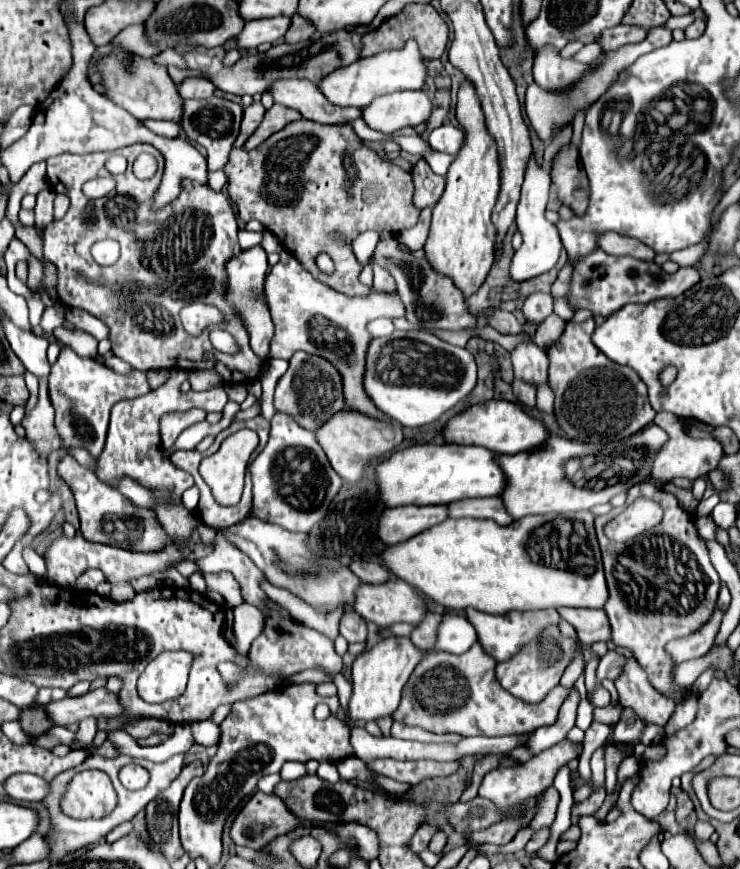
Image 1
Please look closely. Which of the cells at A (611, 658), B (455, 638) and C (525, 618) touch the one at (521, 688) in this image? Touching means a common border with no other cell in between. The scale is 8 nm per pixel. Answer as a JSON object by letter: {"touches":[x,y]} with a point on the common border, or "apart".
{"A":"apart","B":"apart","C":{"touches":[527,642]}}

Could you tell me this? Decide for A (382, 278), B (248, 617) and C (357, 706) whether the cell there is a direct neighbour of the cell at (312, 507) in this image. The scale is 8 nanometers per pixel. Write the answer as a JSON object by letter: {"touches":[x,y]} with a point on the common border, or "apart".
{"A":"apart","B":"apart","C":"apart"}

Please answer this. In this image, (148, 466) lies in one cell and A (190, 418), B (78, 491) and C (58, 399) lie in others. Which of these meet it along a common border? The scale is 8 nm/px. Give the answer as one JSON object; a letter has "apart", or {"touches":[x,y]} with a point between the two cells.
{"A":{"touches":[174,411]},"B":{"touches":[103,480]},"C":{"touches":[109,417]}}

